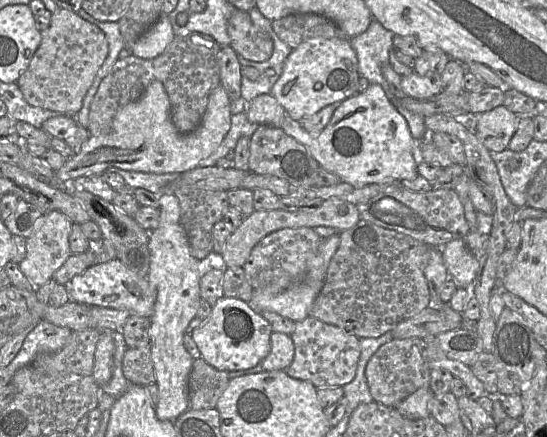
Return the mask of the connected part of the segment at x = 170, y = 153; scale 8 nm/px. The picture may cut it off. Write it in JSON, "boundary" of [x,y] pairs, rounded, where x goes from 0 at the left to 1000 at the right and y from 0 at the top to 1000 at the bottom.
{"boundary":[[[276,188],[249,229],[229,240],[210,265],[196,304],[165,311],[148,346],[124,362],[117,380],[102,391],[106,410],[126,426],[130,416],[150,403],[185,400],[201,382],[234,391],[265,396],[336,396],[364,378],[369,364],[384,357],[406,327],[422,291],[420,227],[406,192],[384,215],[378,249],[366,286],[347,304],[327,302],[313,272],[313,245],[307,215],[296,188]]]}

